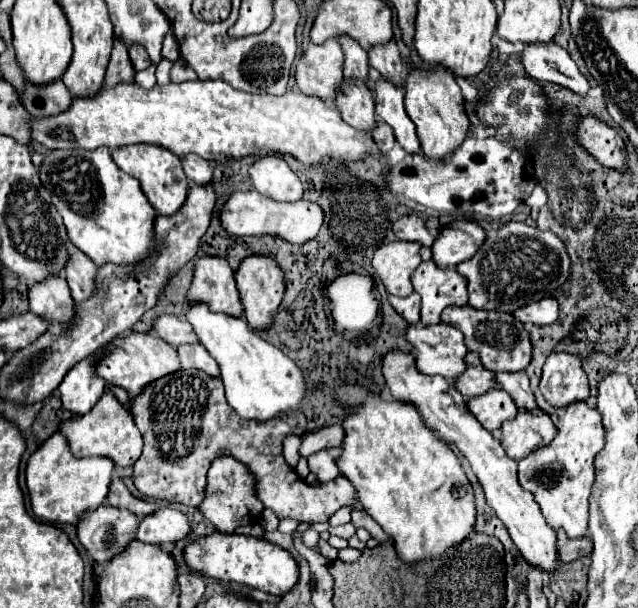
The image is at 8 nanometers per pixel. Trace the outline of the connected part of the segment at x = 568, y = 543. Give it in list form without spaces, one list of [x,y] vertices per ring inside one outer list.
[[[557,530],[557,540],[559,540],[559,556],[563,562],[573,562],[577,558],[591,554],[591,550],[593,550],[591,538],[587,538],[587,536],[569,538],[563,530]]]

